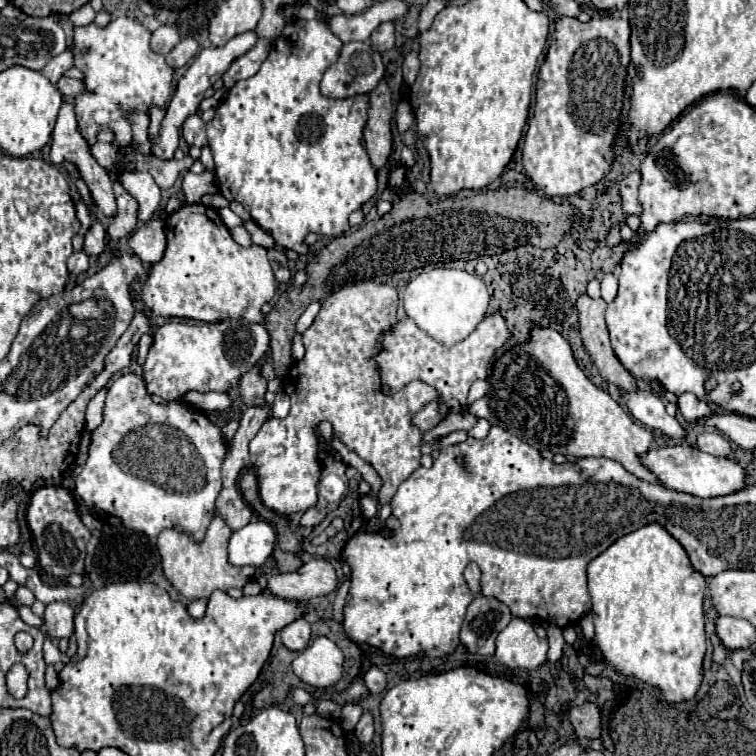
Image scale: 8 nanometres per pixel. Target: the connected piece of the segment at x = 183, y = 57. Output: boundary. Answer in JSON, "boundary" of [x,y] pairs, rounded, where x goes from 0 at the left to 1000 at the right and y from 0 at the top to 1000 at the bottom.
{"boundary":[[[247,49],[247,52],[239,52],[237,60],[231,60],[231,62],[226,65],[226,70],[221,73],[221,83],[224,83],[229,91],[239,91],[239,89],[245,89],[261,70],[263,70],[263,57],[261,57],[258,52]]]}

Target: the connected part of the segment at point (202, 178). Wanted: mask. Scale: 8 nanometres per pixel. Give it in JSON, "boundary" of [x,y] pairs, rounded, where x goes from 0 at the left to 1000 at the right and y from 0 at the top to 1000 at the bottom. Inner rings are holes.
{"boundary":[[[271,226],[266,231],[258,229],[247,229],[242,237],[242,255],[245,255],[245,269],[255,271],[255,269],[269,269],[269,258],[274,255],[287,255],[287,245],[282,247],[282,229]]]}

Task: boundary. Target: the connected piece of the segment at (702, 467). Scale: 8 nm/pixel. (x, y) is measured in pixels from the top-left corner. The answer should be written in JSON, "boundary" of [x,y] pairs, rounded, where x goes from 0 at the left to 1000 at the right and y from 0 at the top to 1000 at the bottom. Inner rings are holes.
{"boundary":[[[893,589],[893,591],[874,591],[864,594],[848,604],[851,615],[856,615],[880,644],[901,652],[911,652],[919,657],[954,657],[967,655],[980,647],[988,647],[988,623],[970,607],[962,604],[943,604],[930,599],[914,589]]]}

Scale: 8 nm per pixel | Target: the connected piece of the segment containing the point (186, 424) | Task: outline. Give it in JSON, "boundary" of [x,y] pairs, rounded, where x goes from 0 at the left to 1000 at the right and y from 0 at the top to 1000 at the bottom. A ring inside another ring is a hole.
{"boundary":[[[168,493],[168,496],[160,496],[157,501],[152,501],[152,507],[144,512],[142,517],[142,530],[139,530],[139,544],[136,544],[136,560],[134,565],[128,565],[120,575],[120,589],[118,589],[118,604],[115,604],[115,612],[110,618],[110,623],[104,626],[102,636],[99,636],[99,652],[104,655],[104,660],[110,660],[110,665],[118,671],[120,679],[126,679],[128,684],[134,687],[144,687],[144,684],[155,684],[160,687],[160,692],[168,697],[168,700],[176,700],[176,702],[184,702],[184,705],[192,705],[194,710],[208,710],[216,700],[221,697],[231,697],[242,705],[247,705],[253,713],[258,716],[266,716],[271,710],[271,702],[276,697],[276,689],[284,679],[284,660],[290,655],[290,647],[292,647],[292,618],[295,618],[295,610],[298,610],[298,602],[300,602],[300,591],[298,591],[298,581],[292,575],[292,570],[271,552],[271,546],[266,541],[258,541],[250,536],[250,533],[226,533],[226,536],[208,536],[200,530],[197,520],[192,517],[192,509],[189,509],[189,501],[184,496],[176,496],[176,493]]]}

